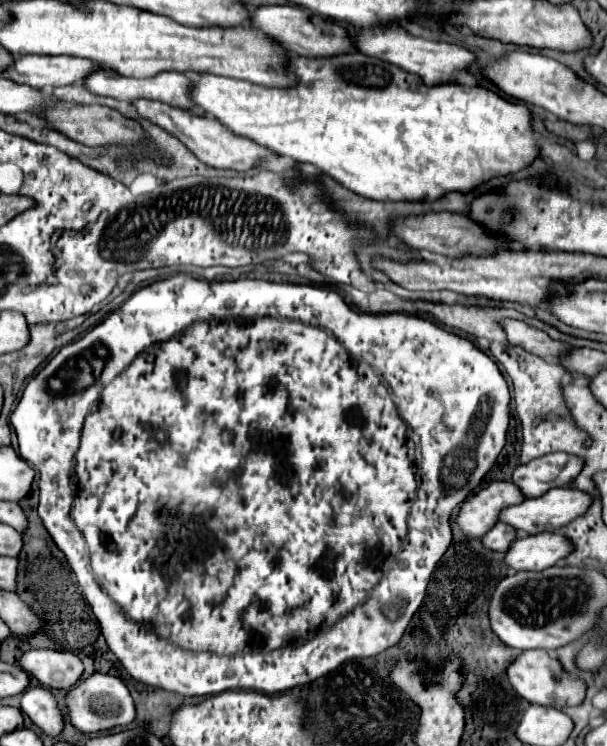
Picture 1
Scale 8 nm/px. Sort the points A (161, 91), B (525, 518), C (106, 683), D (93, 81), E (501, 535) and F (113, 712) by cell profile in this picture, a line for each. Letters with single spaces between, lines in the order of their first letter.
A D
B
C F
E

